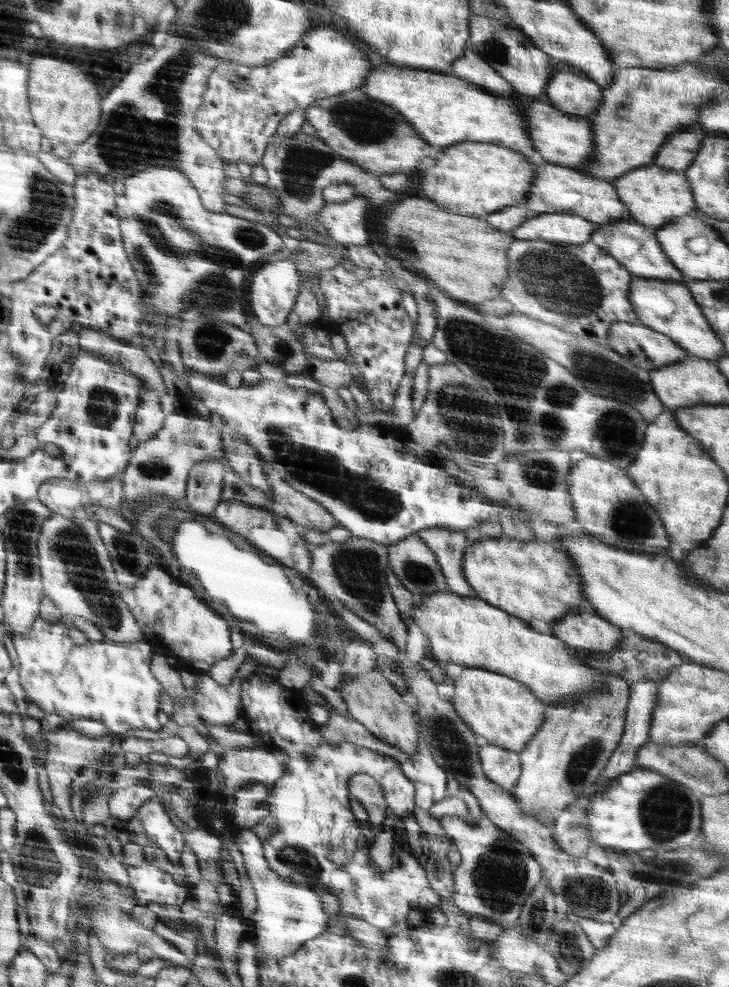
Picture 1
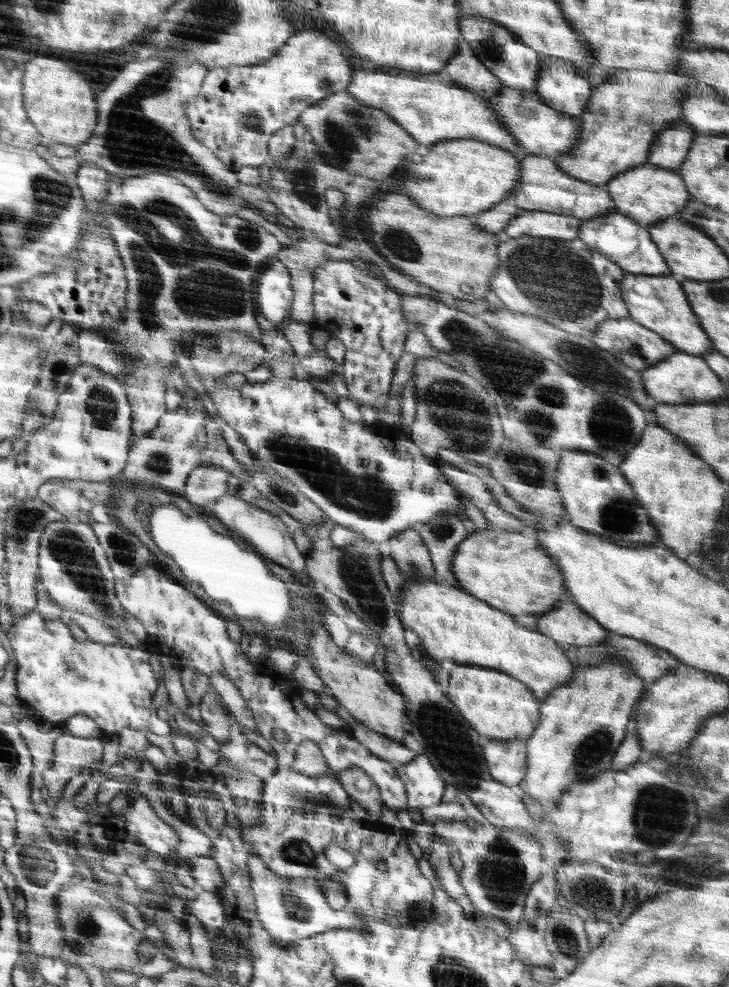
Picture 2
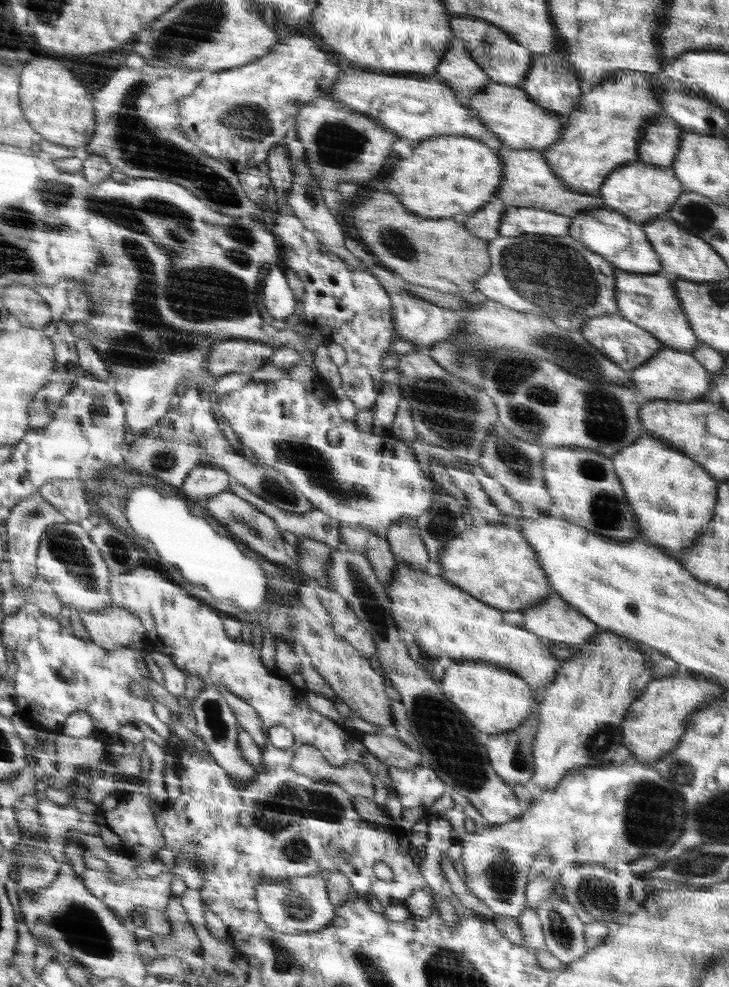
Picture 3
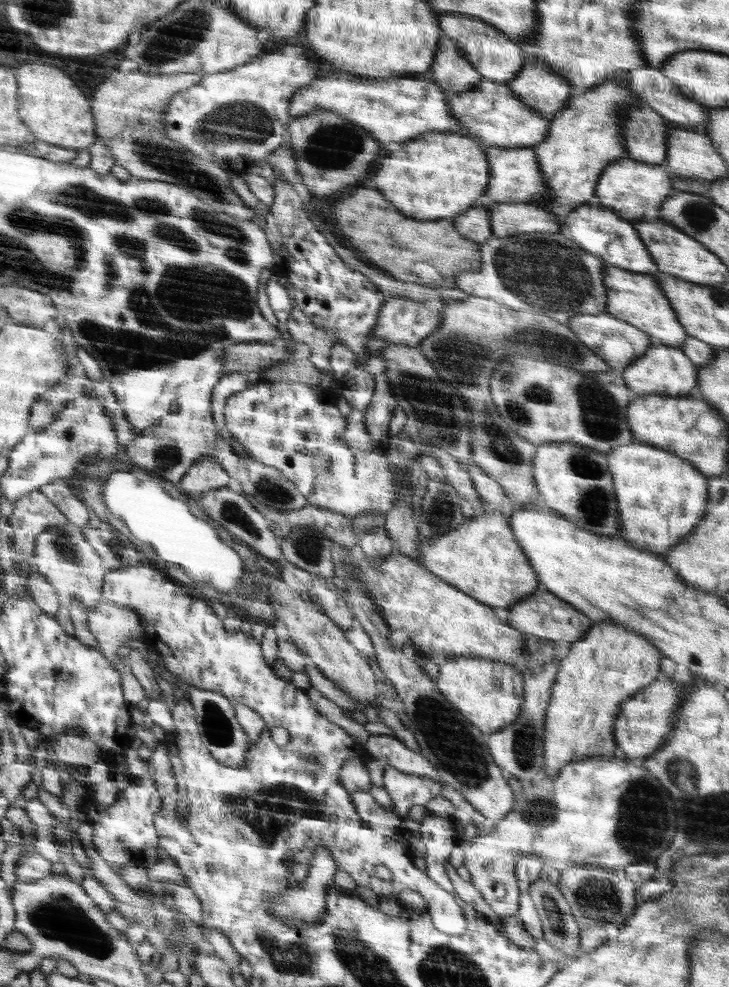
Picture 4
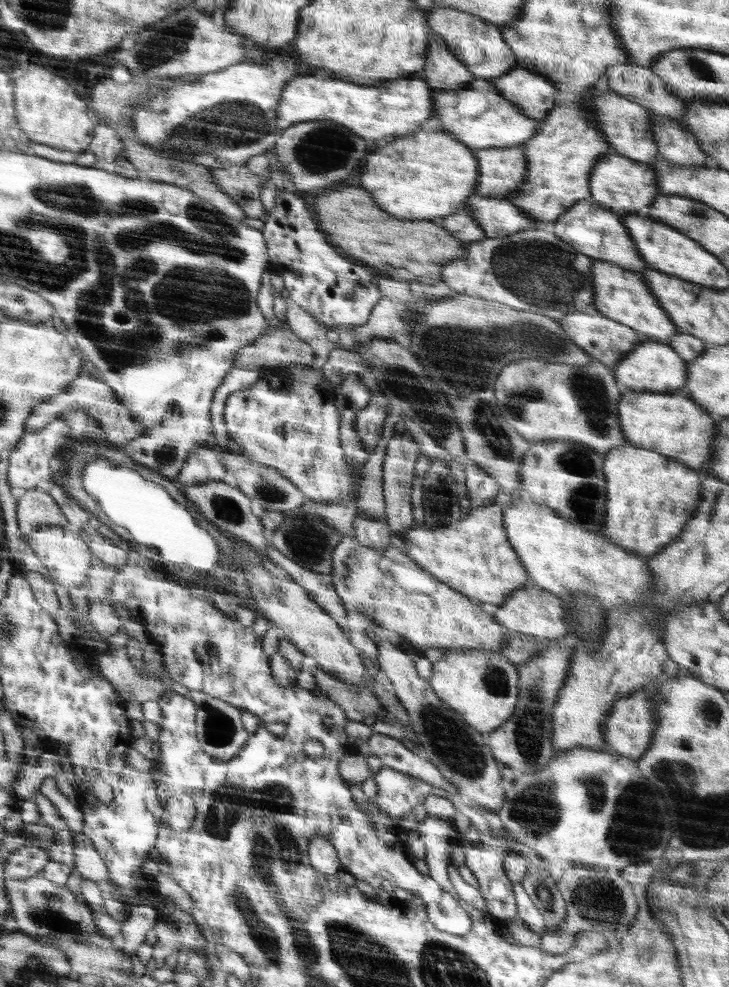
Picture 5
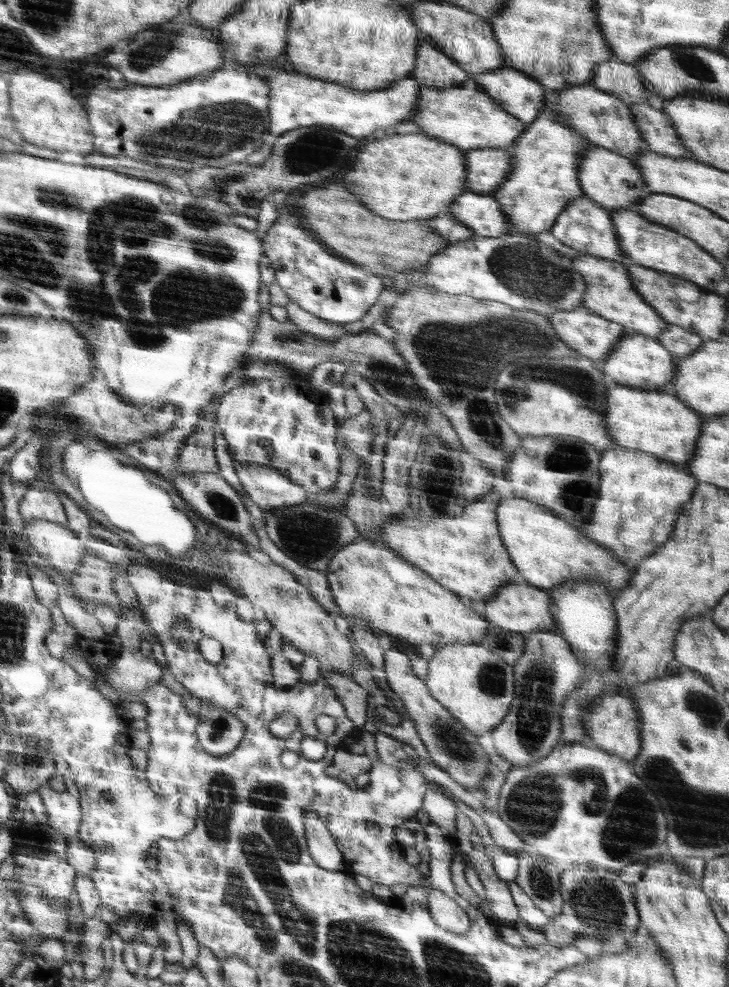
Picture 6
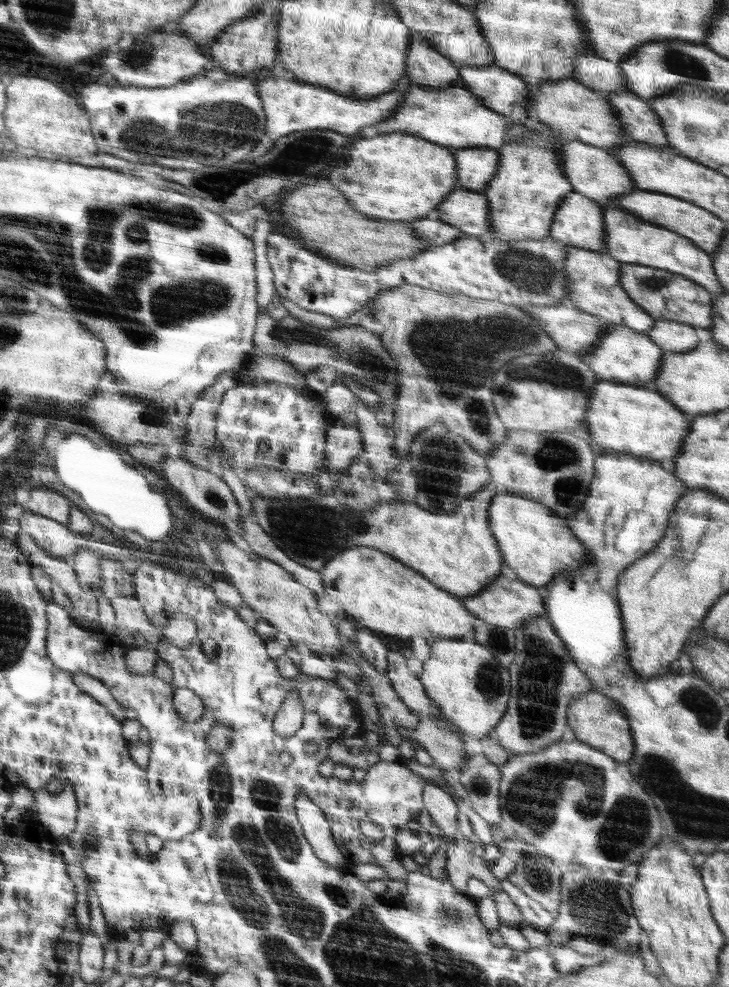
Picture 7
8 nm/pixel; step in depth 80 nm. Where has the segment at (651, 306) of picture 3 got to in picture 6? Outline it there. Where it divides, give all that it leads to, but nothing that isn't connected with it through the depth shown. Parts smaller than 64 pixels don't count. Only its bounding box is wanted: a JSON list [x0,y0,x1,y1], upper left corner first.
[574,253,668,338]

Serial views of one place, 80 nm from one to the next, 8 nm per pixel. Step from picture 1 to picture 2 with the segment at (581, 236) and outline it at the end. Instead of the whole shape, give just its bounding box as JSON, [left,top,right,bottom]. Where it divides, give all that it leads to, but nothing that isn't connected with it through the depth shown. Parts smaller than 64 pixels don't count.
[503,211,582,239]

